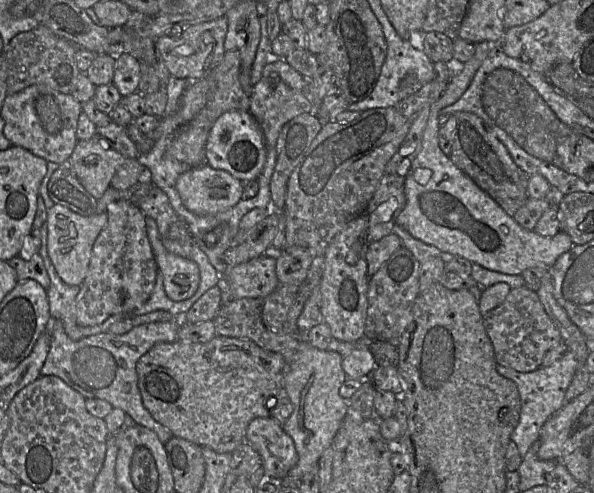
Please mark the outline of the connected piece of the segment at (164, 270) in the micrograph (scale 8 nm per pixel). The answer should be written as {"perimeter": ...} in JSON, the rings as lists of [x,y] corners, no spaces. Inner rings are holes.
{"perimeter":[[[146,217],[146,229],[168,297],[173,301],[192,297],[200,284],[198,264],[165,248],[154,219]]]}

